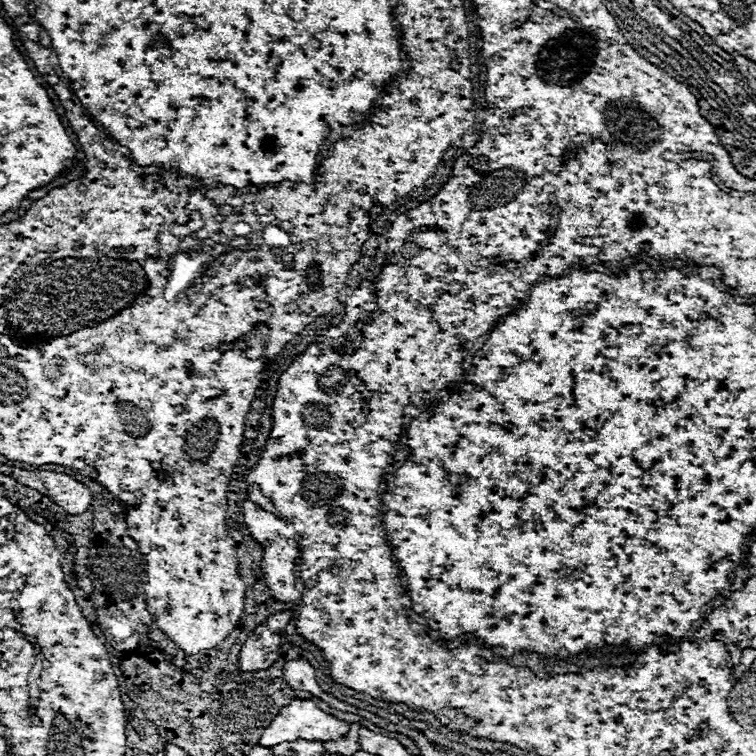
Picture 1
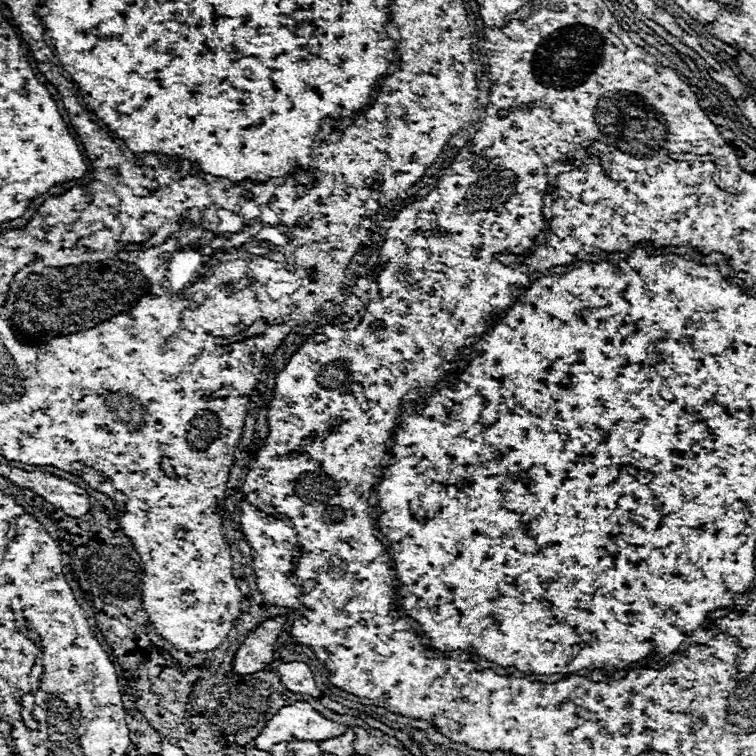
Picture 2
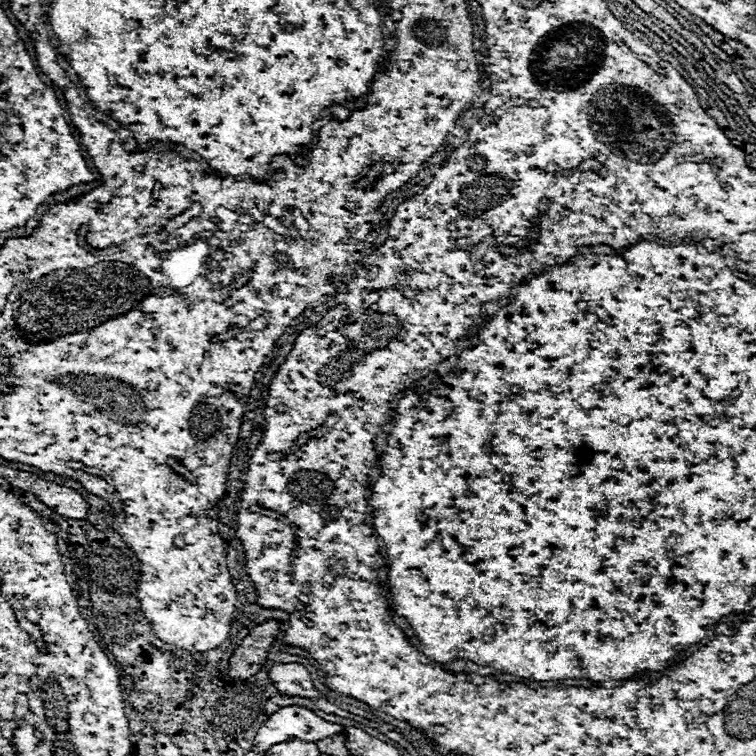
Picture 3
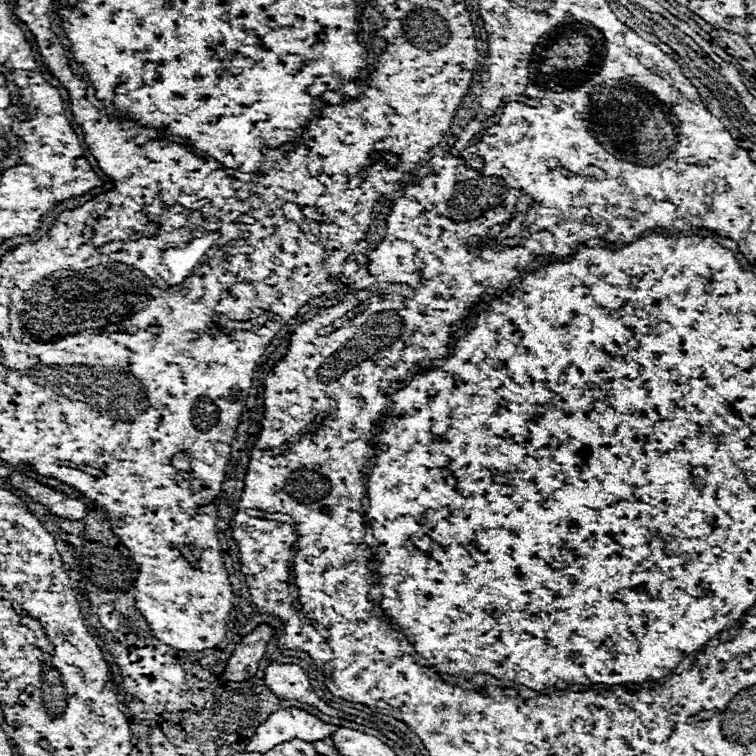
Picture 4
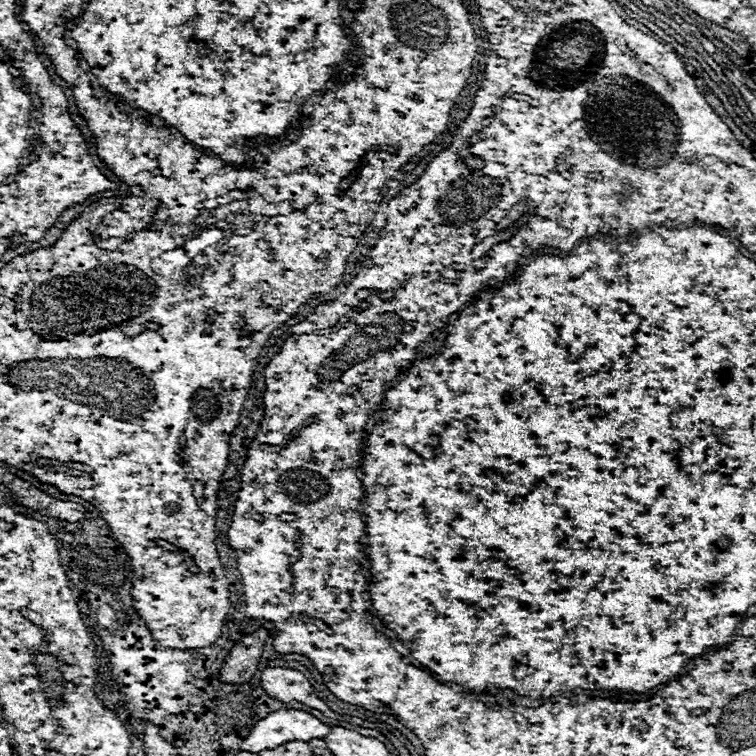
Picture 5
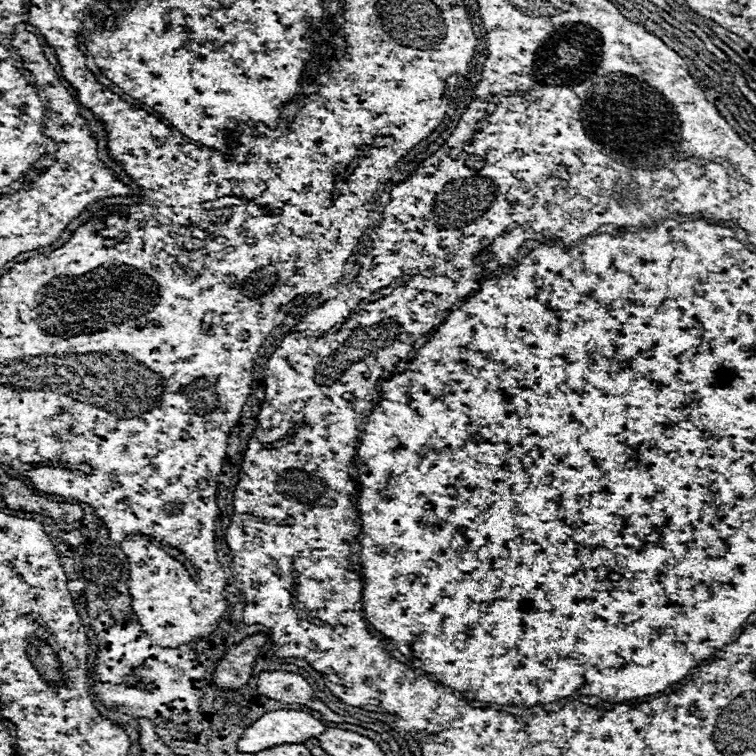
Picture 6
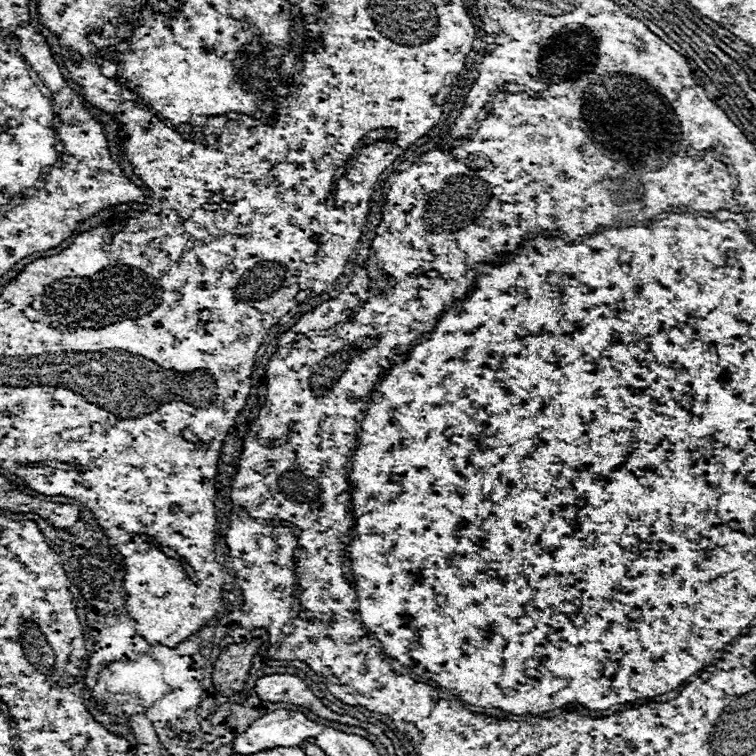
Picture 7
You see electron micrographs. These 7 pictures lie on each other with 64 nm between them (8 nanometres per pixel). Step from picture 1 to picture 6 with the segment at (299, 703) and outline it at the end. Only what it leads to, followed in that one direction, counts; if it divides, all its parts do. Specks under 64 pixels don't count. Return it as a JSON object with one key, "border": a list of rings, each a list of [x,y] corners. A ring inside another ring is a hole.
{"border":[[[274,710],[256,720],[238,742],[238,752],[256,754],[280,744],[300,744],[324,734],[326,726],[302,710]]]}

